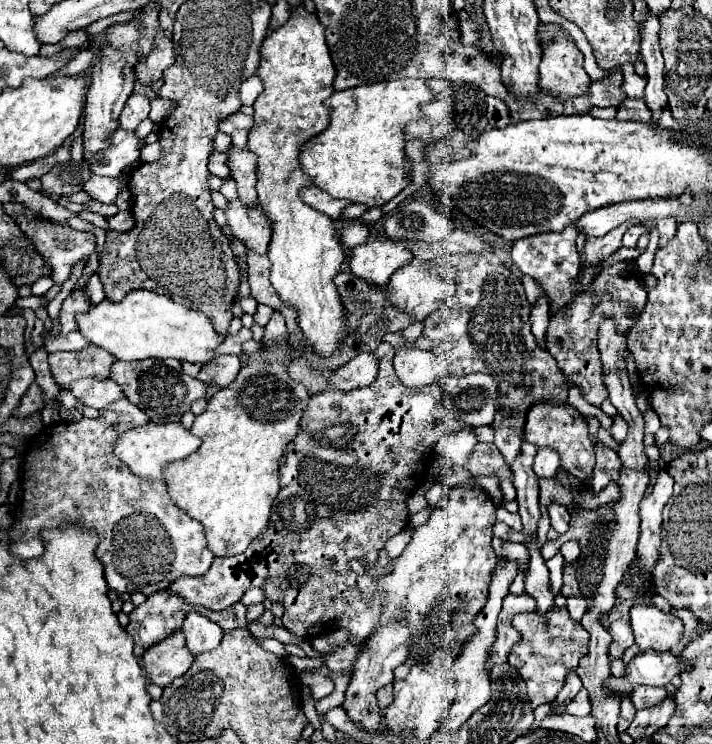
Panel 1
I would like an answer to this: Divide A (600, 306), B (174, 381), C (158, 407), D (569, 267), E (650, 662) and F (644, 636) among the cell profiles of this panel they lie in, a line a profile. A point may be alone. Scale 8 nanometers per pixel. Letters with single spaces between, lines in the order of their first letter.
A
B C
D
E
F

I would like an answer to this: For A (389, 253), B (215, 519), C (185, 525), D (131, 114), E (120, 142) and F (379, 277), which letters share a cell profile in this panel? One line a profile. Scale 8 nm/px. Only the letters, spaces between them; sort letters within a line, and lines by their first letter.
A F
B
C
D
E

